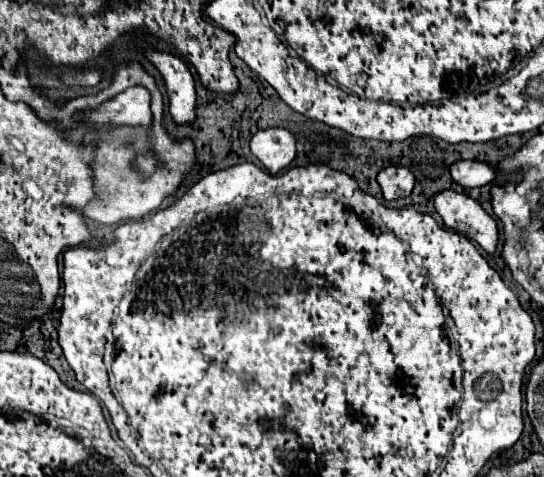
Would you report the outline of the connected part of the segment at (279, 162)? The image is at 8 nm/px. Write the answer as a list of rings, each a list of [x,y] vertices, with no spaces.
[[[262,129],[252,137],[250,149],[270,173],[280,173],[296,157],[296,139],[288,129]]]

